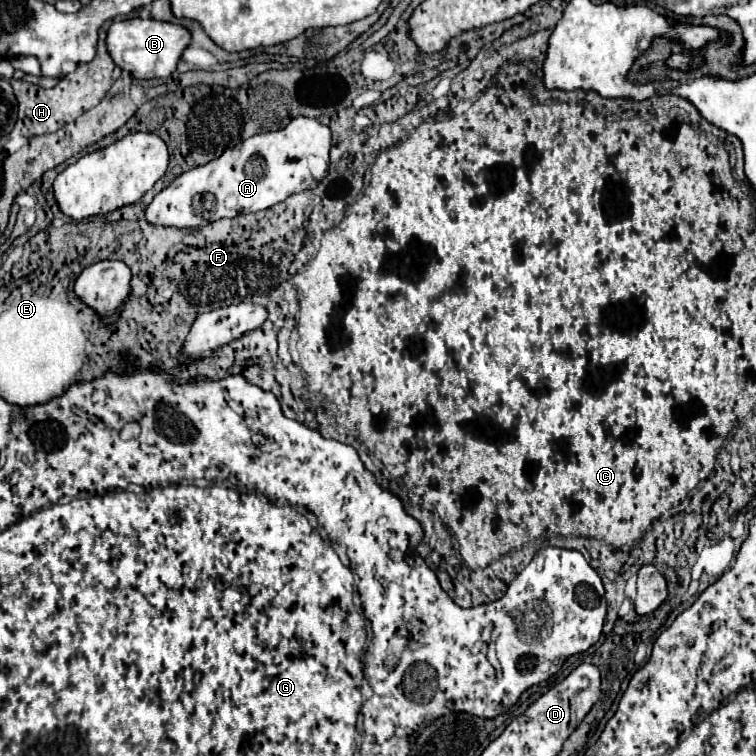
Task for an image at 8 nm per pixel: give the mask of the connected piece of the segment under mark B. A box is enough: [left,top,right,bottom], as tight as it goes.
[107,17,191,79]

